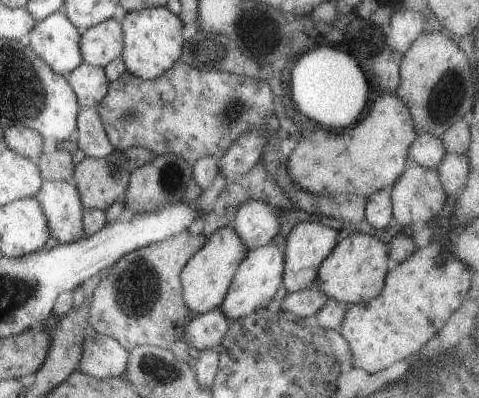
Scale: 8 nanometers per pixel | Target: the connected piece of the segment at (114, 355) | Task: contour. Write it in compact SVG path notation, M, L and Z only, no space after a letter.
M88 330L84 336L79 370L95 378L120 377L127 370L130 351L114 338Z

